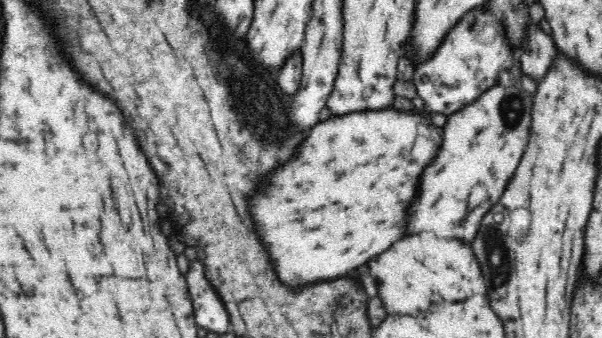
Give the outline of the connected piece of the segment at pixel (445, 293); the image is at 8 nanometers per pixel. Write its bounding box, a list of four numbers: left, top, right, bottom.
[365,232,487,316]

